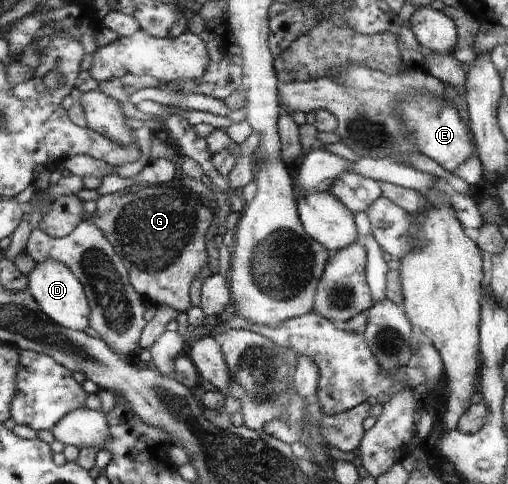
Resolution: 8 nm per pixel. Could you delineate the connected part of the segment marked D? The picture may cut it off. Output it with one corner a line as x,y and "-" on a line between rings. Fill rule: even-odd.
55,258
41,262
30,276
30,288
41,309
57,324
77,331
84,331
91,327
90,298
83,282
67,264

